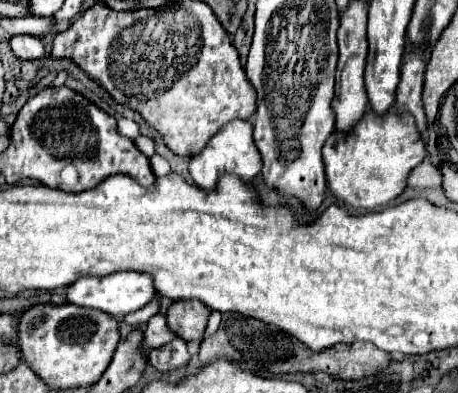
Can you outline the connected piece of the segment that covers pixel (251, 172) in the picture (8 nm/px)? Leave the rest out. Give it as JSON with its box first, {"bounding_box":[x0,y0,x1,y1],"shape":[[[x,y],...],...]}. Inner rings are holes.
{"bounding_box":[189,119,263,189],"shape":[[[235,119],[231,123],[227,123],[207,145],[205,149],[191,157],[191,163],[189,163],[189,173],[193,177],[193,181],[199,185],[199,187],[205,187],[205,189],[213,189],[217,185],[217,179],[225,173],[235,173],[239,175],[243,181],[251,181],[259,175],[263,167],[263,161],[261,161],[261,153],[259,149],[255,147],[255,141],[253,141],[253,125],[251,121],[243,121],[243,119]]]}

